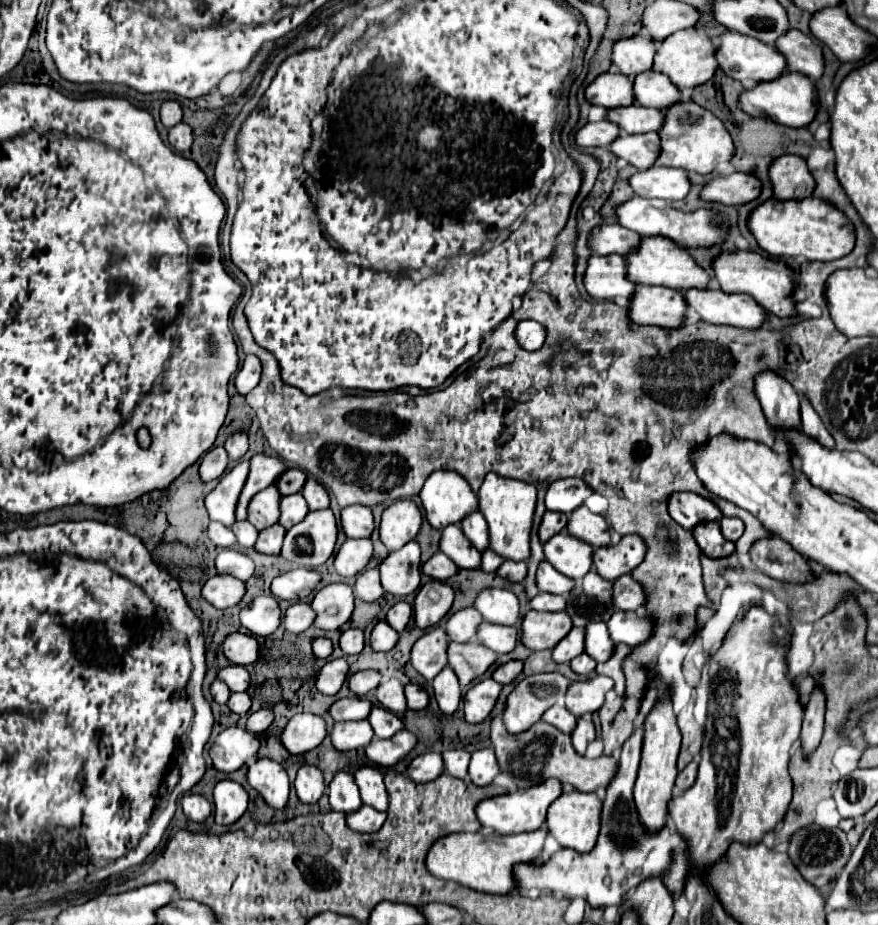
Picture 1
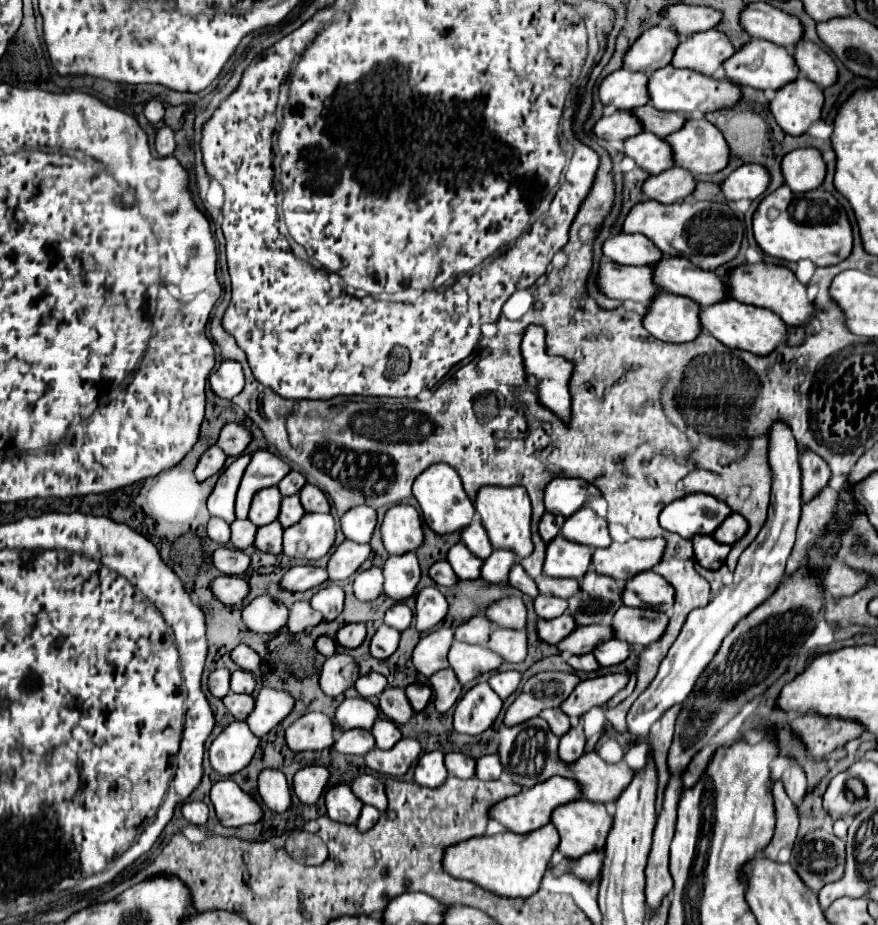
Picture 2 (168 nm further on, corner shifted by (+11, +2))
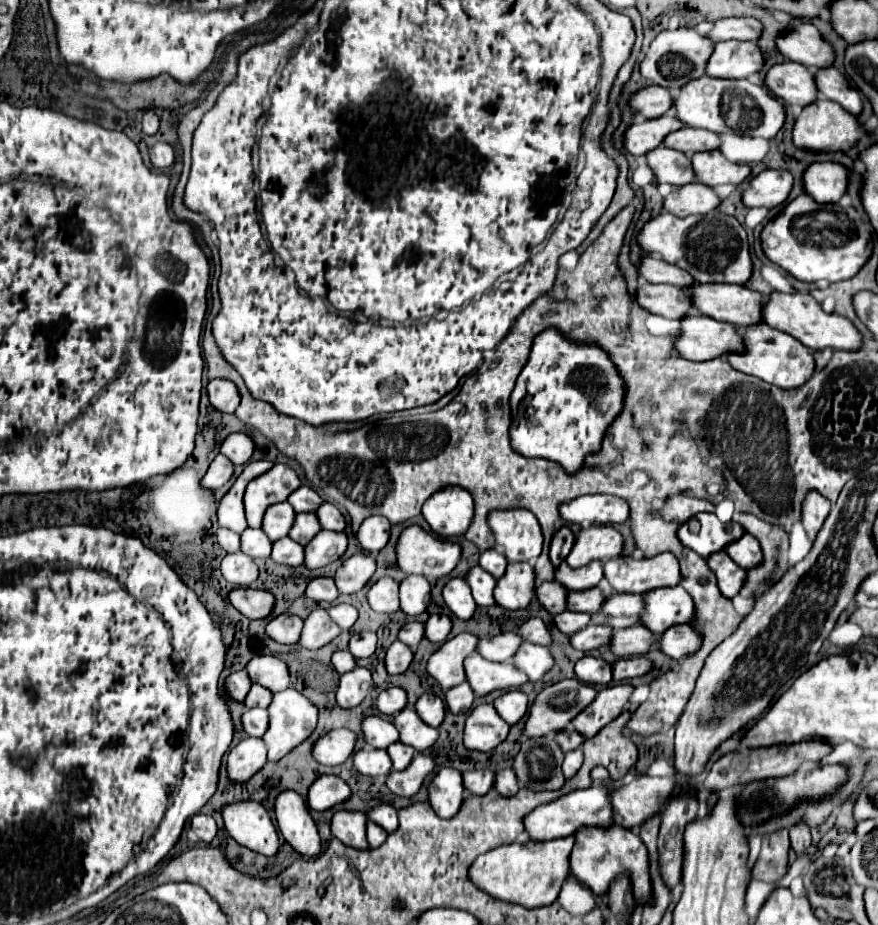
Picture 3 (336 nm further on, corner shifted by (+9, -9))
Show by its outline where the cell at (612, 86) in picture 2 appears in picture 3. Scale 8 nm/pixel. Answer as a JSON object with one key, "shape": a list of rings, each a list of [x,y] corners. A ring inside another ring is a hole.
{"shape":[[[650,85],[638,91],[636,95],[632,95],[632,101],[630,101],[630,107],[646,119],[662,117],[666,111],[672,109],[672,105],[674,105],[672,93],[658,85]]]}

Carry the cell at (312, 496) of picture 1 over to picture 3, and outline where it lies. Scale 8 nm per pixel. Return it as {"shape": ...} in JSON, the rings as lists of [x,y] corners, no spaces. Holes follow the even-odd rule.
{"shape":[[[324,503],[324,507],[318,507],[316,515],[318,515],[324,529],[330,529],[330,531],[344,531],[346,529],[346,517],[332,503]]]}

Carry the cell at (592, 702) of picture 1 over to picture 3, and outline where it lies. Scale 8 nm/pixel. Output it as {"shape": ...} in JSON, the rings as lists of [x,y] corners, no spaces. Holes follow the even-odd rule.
{"shape":[[[628,683],[602,689],[598,693],[598,699],[594,699],[594,703],[590,703],[590,707],[586,707],[586,711],[582,711],[582,715],[578,715],[572,725],[584,737],[594,737],[604,725],[614,721],[624,711],[632,691],[634,687]]]}

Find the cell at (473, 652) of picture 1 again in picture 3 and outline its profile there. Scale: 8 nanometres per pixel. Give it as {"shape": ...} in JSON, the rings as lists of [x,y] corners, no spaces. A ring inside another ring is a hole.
{"shape":[[[480,653],[470,655],[470,659],[464,663],[464,669],[476,697],[488,695],[496,689],[516,689],[528,683],[528,677],[512,663],[492,663],[486,661]]]}

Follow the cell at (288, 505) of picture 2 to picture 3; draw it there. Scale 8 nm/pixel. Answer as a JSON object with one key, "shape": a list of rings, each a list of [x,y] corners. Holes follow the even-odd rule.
{"shape":[[[298,513],[294,527],[290,531],[290,537],[302,545],[308,545],[310,539],[322,529],[316,513]]]}

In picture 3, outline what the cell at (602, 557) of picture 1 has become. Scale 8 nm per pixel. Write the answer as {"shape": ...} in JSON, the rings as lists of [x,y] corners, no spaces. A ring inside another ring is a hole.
{"shape":[[[660,553],[650,559],[616,557],[604,565],[604,577],[616,593],[648,593],[660,587],[676,587],[682,581],[678,559]]]}

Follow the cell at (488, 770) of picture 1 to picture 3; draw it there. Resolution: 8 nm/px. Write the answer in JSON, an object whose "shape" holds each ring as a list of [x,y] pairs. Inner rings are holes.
{"shape":[[[504,769],[504,771],[498,771],[496,773],[496,785],[494,785],[496,791],[500,791],[502,795],[510,797],[514,795],[520,787],[518,787],[518,781],[516,781],[516,775],[512,769]]]}

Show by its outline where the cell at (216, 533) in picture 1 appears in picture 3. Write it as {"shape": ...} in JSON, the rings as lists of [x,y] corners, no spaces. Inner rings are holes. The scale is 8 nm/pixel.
{"shape":[[[218,529],[218,543],[224,551],[234,553],[240,549],[240,535],[230,529]]]}

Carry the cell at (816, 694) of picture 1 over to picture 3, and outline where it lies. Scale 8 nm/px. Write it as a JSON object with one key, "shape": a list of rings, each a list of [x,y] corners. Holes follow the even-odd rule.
{"shape":[[[796,825],[790,829],[790,847],[796,853],[796,857],[802,857],[812,847],[810,841],[810,829],[806,825]]]}

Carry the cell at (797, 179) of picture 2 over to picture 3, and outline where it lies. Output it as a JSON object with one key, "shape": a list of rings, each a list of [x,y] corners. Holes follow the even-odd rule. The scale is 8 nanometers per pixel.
{"shape":[[[812,163],[804,173],[806,193],[818,203],[838,203],[848,189],[848,175],[840,163]]]}

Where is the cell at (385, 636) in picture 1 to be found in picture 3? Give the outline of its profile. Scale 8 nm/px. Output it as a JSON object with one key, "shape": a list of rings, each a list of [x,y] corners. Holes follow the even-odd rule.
{"shape":[[[396,641],[386,651],[386,669],[390,675],[400,675],[410,667],[412,659],[414,659],[414,651],[402,641]]]}

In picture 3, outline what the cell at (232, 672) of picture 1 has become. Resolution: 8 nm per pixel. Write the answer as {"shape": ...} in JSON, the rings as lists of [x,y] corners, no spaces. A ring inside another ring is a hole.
{"shape":[[[254,683],[254,687],[250,689],[250,695],[246,697],[244,705],[246,705],[246,709],[252,709],[252,707],[264,707],[266,709],[272,703],[272,697],[274,697],[274,693],[270,689]]]}

